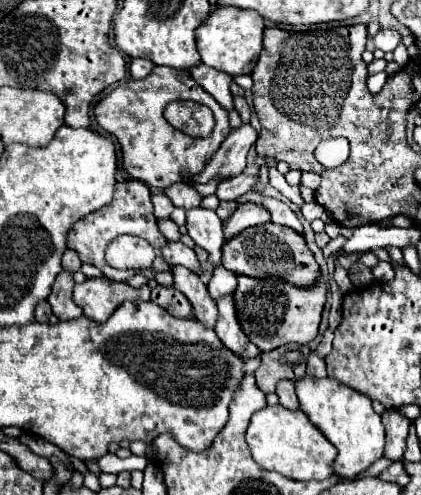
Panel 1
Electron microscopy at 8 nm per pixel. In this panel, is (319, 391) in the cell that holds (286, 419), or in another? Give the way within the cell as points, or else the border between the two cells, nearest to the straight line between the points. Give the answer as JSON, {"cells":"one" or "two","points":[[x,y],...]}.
{"cells":"two","points":[[300,409],[308,416],[310,422],[313,422],[314,426],[337,448],[337,456],[333,463],[335,473]]}

